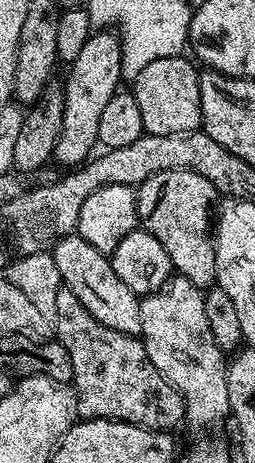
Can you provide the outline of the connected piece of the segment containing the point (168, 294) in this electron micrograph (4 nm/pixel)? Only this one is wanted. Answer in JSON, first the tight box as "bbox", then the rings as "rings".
{"bbox":[139,275,229,425],"rings":[[[176,275],[163,285],[157,293],[147,294],[140,302],[142,327],[139,336],[146,347],[146,355],[160,374],[171,383],[184,400],[184,421],[192,425],[216,425],[223,417],[229,416],[228,396],[226,395],[226,355],[214,343],[210,335],[210,319],[206,319],[204,293],[190,279]]]}

